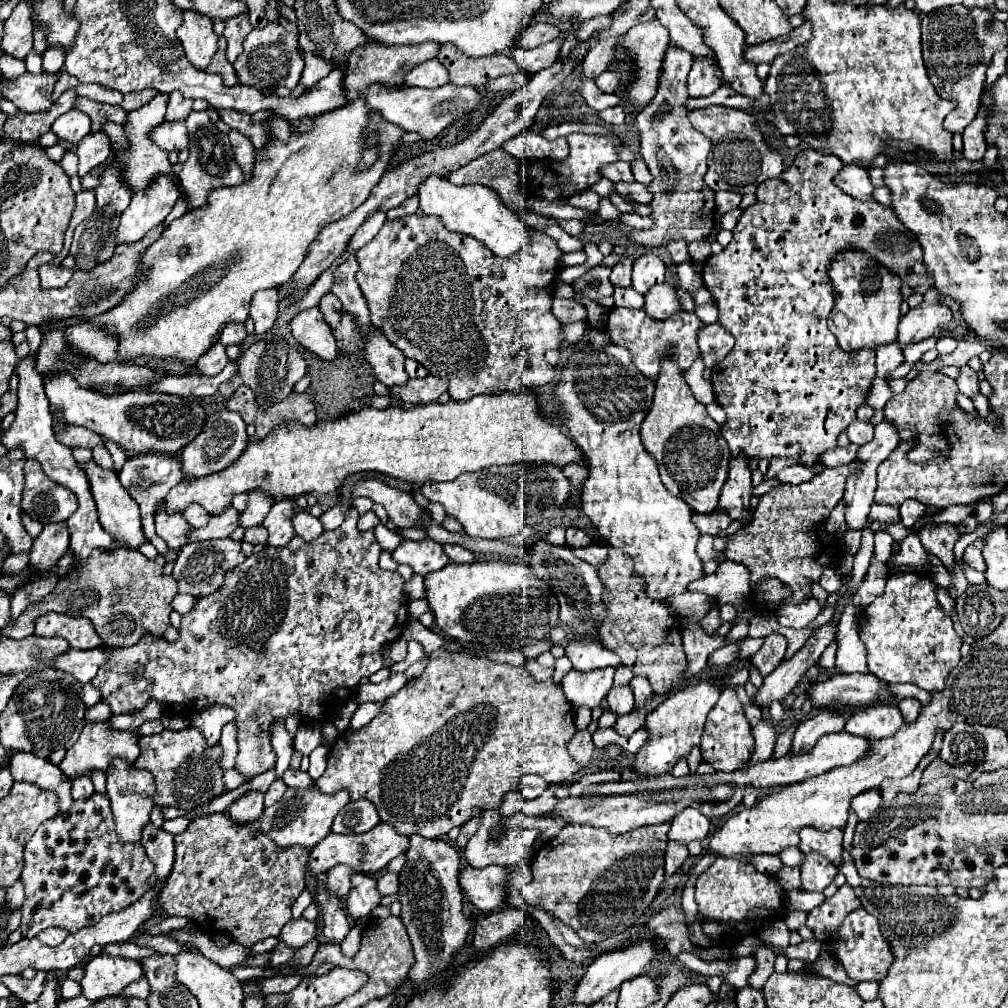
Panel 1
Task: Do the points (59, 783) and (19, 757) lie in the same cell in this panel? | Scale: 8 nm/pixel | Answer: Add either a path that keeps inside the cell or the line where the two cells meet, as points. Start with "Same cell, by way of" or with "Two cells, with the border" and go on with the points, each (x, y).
Same cell, by way of (41, 770)

